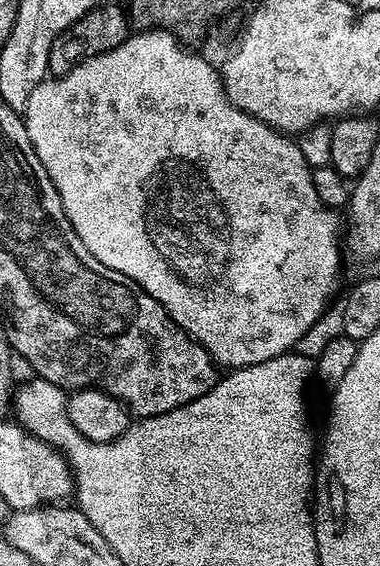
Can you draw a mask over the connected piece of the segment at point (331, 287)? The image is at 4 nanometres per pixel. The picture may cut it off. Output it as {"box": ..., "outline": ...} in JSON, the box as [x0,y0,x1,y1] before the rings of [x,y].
{"box":[23,30,343,369],"outline":[[[168,30],[134,31],[119,46],[115,46],[103,54],[88,56],[82,64],[75,66],[75,70],[71,70],[65,76],[42,80],[39,86],[35,86],[35,90],[31,90],[31,98],[27,98],[23,119],[25,121],[25,129],[27,130],[27,138],[31,138],[31,146],[35,150],[35,154],[39,154],[39,162],[43,162],[43,170],[47,170],[47,174],[55,186],[55,190],[63,202],[63,210],[67,214],[75,234],[79,234],[79,238],[83,238],[83,246],[87,246],[87,250],[91,250],[91,254],[95,254],[95,258],[99,258],[99,262],[103,262],[103,266],[111,266],[111,270],[119,270],[119,274],[131,278],[140,288],[147,290],[147,294],[151,294],[151,298],[155,298],[169,311],[171,319],[192,340],[196,341],[197,344],[202,344],[209,351],[209,355],[213,357],[214,361],[222,369],[246,368],[247,366],[255,366],[259,362],[267,362],[271,358],[283,355],[284,352],[296,349],[300,345],[297,343],[312,330],[313,323],[324,314],[325,307],[328,306],[329,299],[332,298],[333,291],[337,288],[337,279],[341,276],[343,220],[342,217],[341,220],[337,217],[340,215],[334,209],[326,208],[323,202],[319,202],[319,194],[315,194],[312,171],[301,156],[298,141],[292,135],[278,132],[277,129],[263,123],[259,118],[255,118],[251,114],[247,114],[243,109],[237,108],[228,93],[225,92],[225,84],[221,81],[220,71],[216,67],[212,68],[203,57],[196,56],[193,52],[196,51],[182,46],[177,37]]]}

